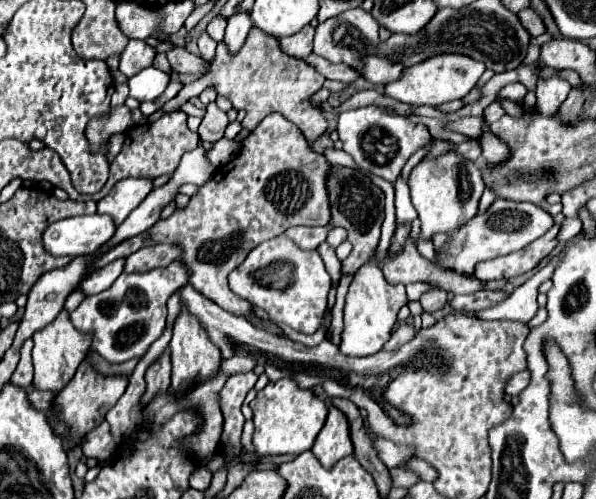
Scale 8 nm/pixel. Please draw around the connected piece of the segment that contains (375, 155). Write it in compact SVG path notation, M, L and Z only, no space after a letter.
M365 106L357 110L349 110L339 114L339 124L337 124L337 134L339 140L343 142L343 150L353 156L355 164L371 172L387 182L395 182L405 166L405 162L423 146L427 146L433 136L429 134L425 124L413 124L407 118L401 116L387 116L381 112L377 106Z

